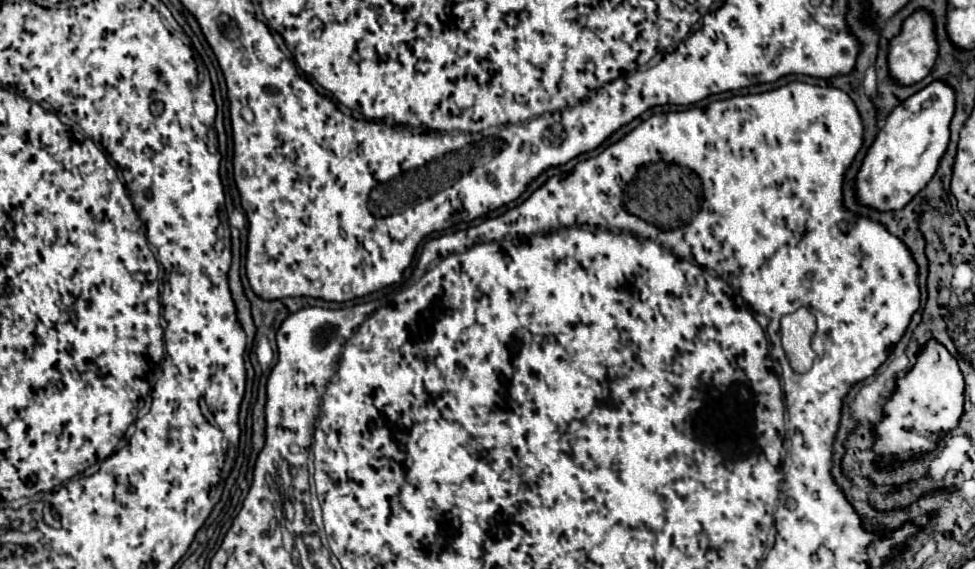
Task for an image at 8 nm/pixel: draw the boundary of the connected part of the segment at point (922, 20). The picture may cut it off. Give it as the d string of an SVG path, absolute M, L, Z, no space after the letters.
M916 9L910 17L904 19L900 33L890 41L888 47L890 77L902 85L914 85L930 73L936 57L938 57L938 41L934 33L934 17L926 9Z

